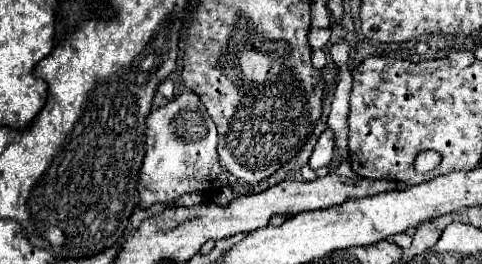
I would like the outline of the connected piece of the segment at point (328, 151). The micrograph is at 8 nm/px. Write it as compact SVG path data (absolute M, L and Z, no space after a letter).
M326 128L326 130L320 134L318 142L316 142L314 152L312 152L308 164L312 166L312 170L316 170L316 168L320 168L320 166L328 166L330 160L332 160L332 156L334 156L334 134L332 134L330 128Z

